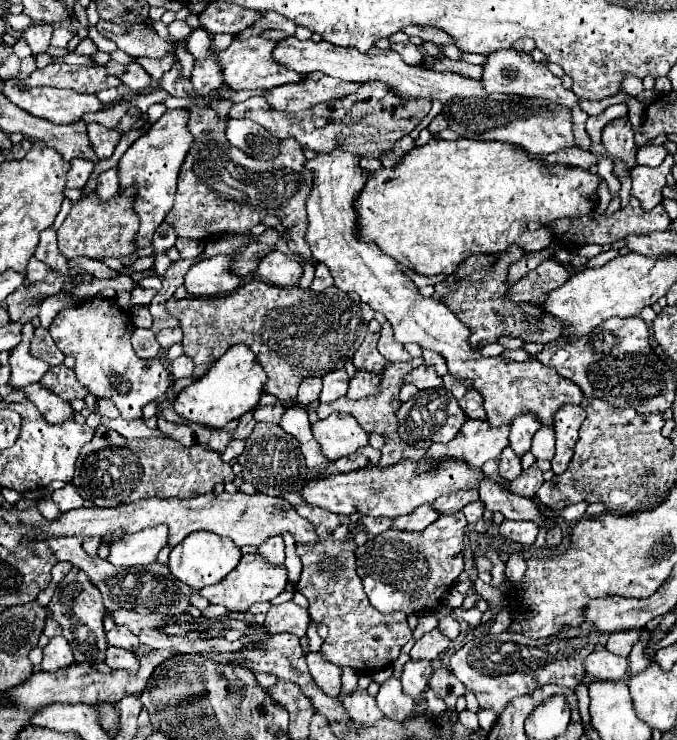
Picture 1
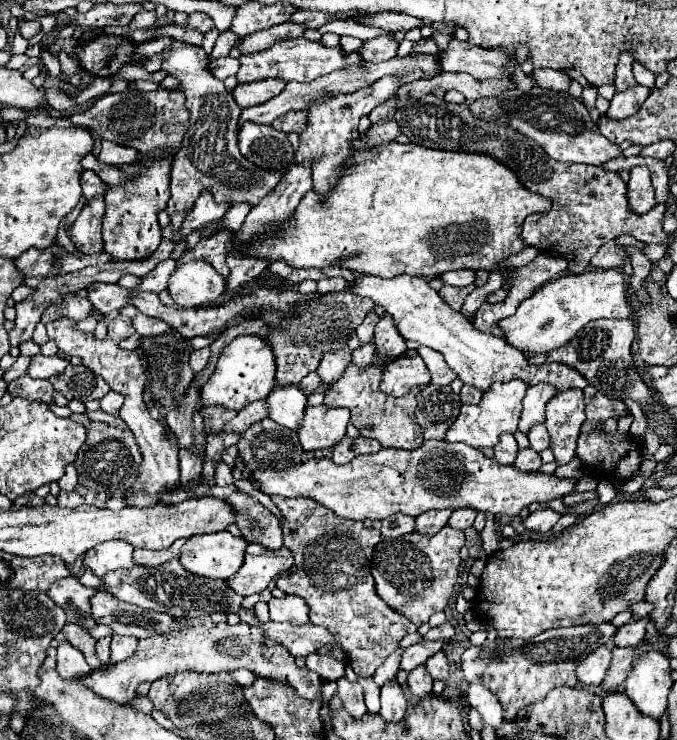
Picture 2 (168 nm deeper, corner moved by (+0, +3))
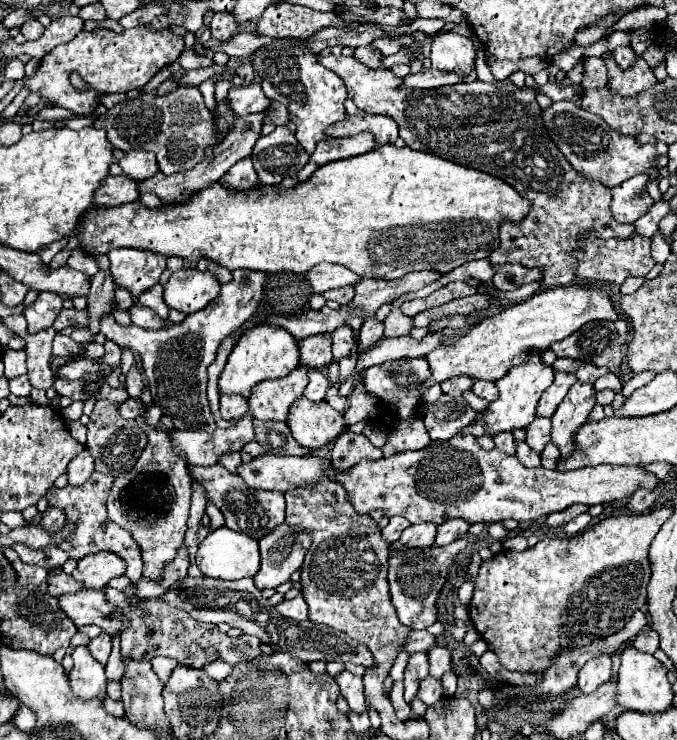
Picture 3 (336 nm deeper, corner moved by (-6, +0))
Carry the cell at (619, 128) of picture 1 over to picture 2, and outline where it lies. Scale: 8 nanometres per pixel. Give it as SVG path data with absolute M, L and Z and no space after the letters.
M640 85L632 87L628 91L616 93L610 101L610 109L608 109L606 117L610 117L610 121L620 121L620 119L634 115L642 107L642 103L646 101L648 95L650 95L650 89L640 87Z

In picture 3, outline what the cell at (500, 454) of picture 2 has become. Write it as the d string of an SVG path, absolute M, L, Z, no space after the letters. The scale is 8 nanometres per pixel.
M500 432L494 436L494 444L498 450L506 452L506 454L514 454L516 452L516 446L514 446L514 436L512 432Z

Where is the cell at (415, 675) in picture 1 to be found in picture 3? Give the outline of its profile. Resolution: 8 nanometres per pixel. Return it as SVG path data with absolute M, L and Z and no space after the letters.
M428 676L424 682L420 682L420 690L418 690L418 698L426 704L426 706L432 706L436 702L440 702L444 696L444 690L442 690L442 684L438 678L432 678Z

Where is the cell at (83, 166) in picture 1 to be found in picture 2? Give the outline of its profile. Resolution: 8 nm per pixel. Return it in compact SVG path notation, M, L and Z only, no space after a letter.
M82 171L80 185L82 185L82 195L86 197L86 201L90 201L94 195L106 193L104 183L100 181L100 177L98 177L94 171Z

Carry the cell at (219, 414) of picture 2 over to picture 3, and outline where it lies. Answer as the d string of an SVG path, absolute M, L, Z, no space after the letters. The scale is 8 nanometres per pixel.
M220 394L220 414L224 420L240 418L248 410L248 404L242 396L236 394Z

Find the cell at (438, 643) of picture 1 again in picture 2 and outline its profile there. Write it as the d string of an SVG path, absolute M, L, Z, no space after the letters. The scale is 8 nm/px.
M424 641L424 643L418 643L418 645L412 645L412 647L404 649L400 669L410 671L410 669L426 663L428 657L438 653L442 647L444 647L444 641Z

